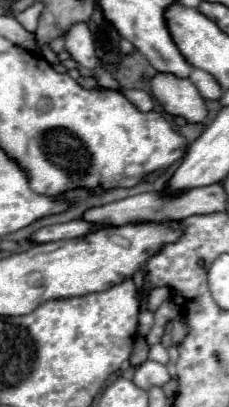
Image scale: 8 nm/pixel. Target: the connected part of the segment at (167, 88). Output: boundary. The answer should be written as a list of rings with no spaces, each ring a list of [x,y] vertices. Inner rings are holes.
[[[156,72],[150,80],[150,90],[168,114],[184,116],[188,122],[206,120],[204,98],[198,94],[196,86],[188,78]]]

